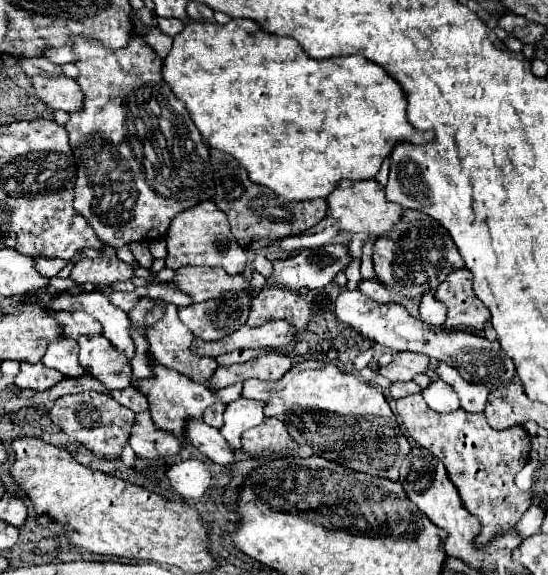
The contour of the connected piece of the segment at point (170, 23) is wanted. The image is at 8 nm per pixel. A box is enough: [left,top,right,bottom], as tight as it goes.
[157,18,183,38]

